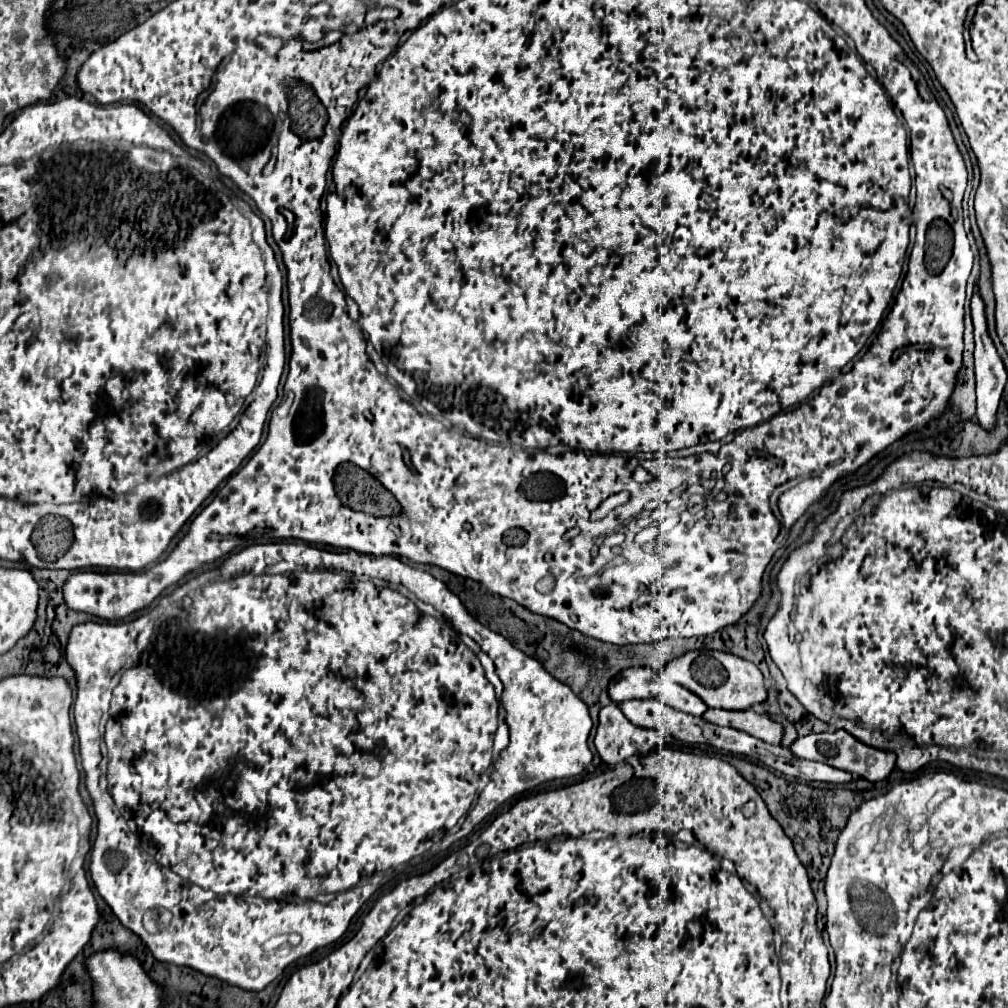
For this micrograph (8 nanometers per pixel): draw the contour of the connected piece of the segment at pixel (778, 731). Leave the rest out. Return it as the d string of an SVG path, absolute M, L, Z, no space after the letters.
M709 708L703 718L717 726L731 726L735 730L747 732L749 736L755 736L763 742L781 744L783 738L783 726L775 720L771 720L767 714L759 714L755 710L737 710L737 712L725 712L725 710L713 710Z

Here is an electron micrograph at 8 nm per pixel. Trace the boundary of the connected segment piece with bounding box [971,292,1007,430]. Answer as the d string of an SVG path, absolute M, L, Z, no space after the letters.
M975 292L971 300L971 314L973 314L973 326L975 326L975 376L977 376L977 422L981 424L983 430L993 430L995 428L995 414L999 406L999 398L1003 394L1003 386L1007 382L1007 372L1005 366L987 334L987 324L985 324L985 312L983 312L983 300L979 298L979 292Z

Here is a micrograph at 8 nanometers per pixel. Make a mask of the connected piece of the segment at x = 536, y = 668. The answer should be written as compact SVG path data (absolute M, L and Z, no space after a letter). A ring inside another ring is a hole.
M292 540L292 541L289 541L289 542L287 542L287 541L283 541L283 542L280 542L280 543L271 543L271 544L254 544L254 545L251 545L251 546L249 546L249 548L245 548L245 550L242 550L242 551L240 551L240 552L239 552L239 553L236 553L236 554L231 554L231 555L230 555L230 556L229 556L229 557L228 557L228 558L227 558L227 559L226 559L226 560L225 560L225 562L224 562L224 563L223 563L223 564L222 564L222 565L221 565L221 566L219 566L219 568L218 568L218 569L215 569L215 570L211 570L211 571L207 571L207 572L204 572L204 573L202 573L202 574L200 574L200 575L198 575L198 576L200 576L200 577L203 577L203 579L205 579L205 582L204 582L204 581L203 581L203 583L201 583L201 582L199 582L199 584L203 584L203 586L197 586L197 588L191 588L191 590L187 590L187 594L185 594L185 596L183 596L183 598L181 598L181 604L179 604L179 600L177 600L177 602L173 602L173 604L171 604L171 606L169 606L169 608L165 608L165 612L163 612L163 614L161 614L161 618L159 618L159 620L157 620L157 622L155 622L155 628L159 628L159 636L155 636L155 634L153 634L153 638L151 638L151 644L149 644L149 648L147 648L147 650L145 650L145 652L141 652L141 654L139 654L139 656L141 656L141 658L143 658L143 662L139 662L139 664L137 664L137 666L135 666L135 664L133 664L133 666L131 666L131 656L133 656L133 654L135 654L135 643L136 643L136 640L137 640L137 636L139 636L139 632L141 632L141 630L143 630L143 626L145 626L145 624L147 624L147 622L149 622L149 616L141 616L141 618L137 618L137 620L133 620L133 622L119 622L119 623L115 623L115 624L113 624L113 623L110 623L110 622L87 622L87 623L83 623L83 624L79 624L79 626L75 626L75 628L73 628L73 632L71 632L71 636L69 636L69 644L67 644L67 650L65 650L65 654L67 654L67 662L69 662L69 664L71 664L71 668L73 668L73 670L75 670L75 674L77 674L77 700L75 700L75 706L73 706L73 716L75 716L75 726L77 726L77 736L79 736L79 752L81 752L81 760L83 760L83 770L85 770L85 786L87 786L87 790L89 790L89 794L91 794L91 798L93 798L93 802L95 802L95 814L97 814L97 840L95 840L95 844L93 844L93 850L91 850L91 866L89 866L89 872L91 872L91 878L93 878L93 884L95 884L95 888L97 888L97 892L99 892L99 896L101 896L101 898L103 898L103 900L105 900L105 902L107 902L107 904L109 904L109 906L111 906L111 910L113 910L113 912L115 912L115 916L117 916L117 918L119 918L119 920L121 920L121 924L123 924L123 926L125 926L125 928L129 928L129 930L133 930L133 932L135 932L135 934L137 934L137 936L139 936L139 938L141 938L141 940L143 940L143 942L145 942L145 944L147 944L147 946L149 946L149 950L151 950L151 952L153 952L153 956L155 956L155 958L157 958L157 960L159 960L159 962L169 962L169 964L177 964L177 966L189 966L189 968L195 968L195 970L199 970L199 972L203 972L203 974L207 974L207 976L215 976L215 978L221 978L221 980L225 980L225 982L229 982L229 984L233 984L233 986L239 986L239 988L245 988L245 990L263 990L263 988L265 988L265 986L267 986L267 984L269 984L269 982L273 982L273 980L275 980L275 978L277 978L277 976L279 976L279 974L281 974L281 970L283 970L283 968L285 968L285 966L287 966L287 964L291 964L291 962L293 962L293 960L297 960L297 958L301 958L301 956L307 956L307 954L311 954L311 952L313 952L313 950L317 950L317 948L323 948L323 946L327 946L327 944L331 944L331 942L335 942L335 940L339 940L339 938L341 938L341 936L343 936L343 934L345 934L345 930L347 930L347 926L349 926L349 922L351 922L351 918L353 918L353 916L355 916L355 914L357 914L357 910L359 910L359 908L361 908L361 906L363 906L363 904L365 904L365 902L367 902L367 900L369 900L369 898L371 898L371 896L373 896L373 894L375 894L375 890L377 890L377 886L375 886L375 884L367 884L367 882L369 882L369 878L373 878L373 874L377 874L377 872L383 872L383 874L385 874L385 872L389 872L389 870L395 870L395 868L397 868L397 866L401 866L401 864L405 864L405 862L409 862L409 860L411 860L411 858L413 858L413 856L417 856L417 854L420 854L420 856L418 856L418 857L417 857L417 858L418 858L418 859L421 859L421 858L423 858L423 857L425 857L425 856L427 856L427 855L432 855L432 854L435 854L435 853L438 853L438 852L439 852L439 851L440 851L440 849L439 849L439 846L440 846L440 843L441 843L441 841L442 841L442 839L443 839L443 838L444 838L444 836L445 836L445 835L446 835L446 834L449 834L449 833L450 833L450 830L451 830L451 829L452 829L452 828L454 828L454 827L455 827L455 825L457 825L457 824L458 824L458 823L459 823L459 822L460 822L460 821L461 821L461 820L462 820L462 819L463 819L463 818L464 818L464 817L465 817L465 816L466 816L466 815L467 815L467 816L466 816L466 818L465 818L465 822L463 822L463 824L461 824L461 830L459 830L459 832L457 832L457 834L455 834L455 836L451 836L451 838L449 838L449 840L459 840L459 838L463 838L463 836L467 836L467 834L470 834L470 833L471 833L471 832L472 832L472 831L473 831L473 829L474 829L474 828L475 828L475 826L477 826L477 824L479 824L479 822L481 822L481 820L483 820L483 819L484 819L484 818L485 818L485 816L489 816L489 814L491 814L491 812L493 812L493 810L495 810L495 808L497 808L497 806L499 806L499 804L503 804L503 802L507 802L507 800L509 800L509 798L513 798L513 796L515 796L515 794L521 794L521 792L525 792L525 790L529 790L529 788L535 788L535 786L539 786L539 784L543 784L543 782L551 782L551 780L559 780L559 778L571 778L571 776L577 776L577 774L581 774L581 772L583 772L583 770L585 770L585 768L587 768L587 764L589 764L589 762L591 762L591 750L589 750L589 746L587 746L587 738L589 738L589 732L591 732L591 726L593 726L593 722L591 722L591 716L589 716L589 708L587 708L587 706L585 706L585 702L583 702L583 700L581 700L581 698L579 698L579 696L575 696L575 694L573 694L573 690L571 690L571 688L569 688L569 686L565 686L565 684L561 684L561 682L559 682L559 680L555 680L555 678L553 678L553 676L551 676L551 674L549 674L549 672L547 672L547 670L545 670L545 668L543 668L543 666L541 666L541 664L539 664L539 662L537 662L537 660L533 660L533 658L529 658L529 656L525 656L525 654L523 654L523 652L521 652L521 650L517 650L517 648L515 648L515 646L511 646L511 644L509 644L509 642L507 642L507 640L505 640L505 638L503 638L503 636L501 636L501 634L497 634L497 632L493 632L493 630L489 630L489 628L485 628L485 626L483 626L483 624L479 624L479 622L477 622L477 620L475 620L475 618L473 618L473 616L471 616L471 614L469 614L469 612L467 612L467 608L465 608L465 606L463 606L463 604L461 604L461 600L459 600L459 598L457 598L457 596L455 596L455 594L453 594L453 592L451 592L451 590L447 590L447 586L445 586L445 584L443 584L443 582L441 582L441 580L437 580L437 578L433 578L433 576L431 576L431 574L427 574L427 572L423 572L423 570L415 570L415 568L411 568L411 566L407 566L407 564L403 564L403 562L399 562L399 560L397 560L397 558L391 558L391 556L389 556L389 558L371 558L371 556L367 556L367 554L359 554L359 552L355 552L355 550L343 550L343 552L329 552L329 550L326 550L326 549L319 549L319 548L316 548L316 547L314 547L314 546L311 546L311 545L309 545L309 544L308 544L308 543L305 543L305 542L303 542L303 541L300 541L300 540L294 540L294 541L293 541L293 540ZM277 564L279 564L279 574L262 574L262 573L265 573L265 572L269 572L269 570L275 570L275 568L273 568L273 566L277 566ZM329 570L333 570L333 572L340 572L340 571L343 571L343 572L347 572L347 573L349 573L349 574L353 574L353 576L369 576L369 578L381 578L381 580L387 580L387 582L391 582L391 584L403 584L403 586L405 586L405 588L407 588L407 590L409 590L409 592L413 592L413 594L415 594L415 596L417 596L417 598L419 598L419 600L421 600L421 602L425 602L425 604L431 604L431 606L433 606L433 608L435 608L435 610L437 610L437 612L439 612L439 614L441 614L441 616L443 616L443 618L445 618L445 620L447 620L447 622L445 622L445 620L437 620L437 618L433 618L433 616L425 616L425 614L421 614L421 612L419 612L419 610L417 610L417 606L415 606L415 604L413 604L413 602L411 602L411 600L409 600L409 598L405 598L405 596L403 596L403 594L399 594L399 592L395 592L395 590L391 590L391 588L389 588L389 586L387 586L387 584L379 584L379 582L373 582L373 580L357 580L357 578L353 578L353 596L347 596L347 594L351 594L351 590L345 590L345 588L343 588L343 586L345 586L345 582L343 582L343 578L345 578L345 576L339 576L339 574L333 574L333 572L329 572ZM319 606L323 606L323 610L325 610L325 616L323 616L323 620L321 620L321 618L319 618L319 614L317 614L317 616L313 616L313 612L315 612L315 608L319 608ZM99 701L101 701L101 702L102 702L102 703L103 703L103 706L102 706L102 712L103 712L103 718L104 718L104 720L102 720L102 721L101 721L101 723L100 723L100 728L105 728L105 725L106 725L106 723L107 723L107 722L108 722L108 720L109 720L109 719L110 719L110 718L111 718L111 717L110 717L110 715L109 715L109 703L110 703L110 701L111 701L111 716L113 716L113 720L111 720L111 722L109 722L109 724L107 724L107 732L105 732L105 742L107 742L107 748L109 748L109 766L107 766L107 764L108 764L108 757L107 757L107 748L106 748L106 745L105 745L105 743L104 743L104 741L102 741L102 743L101 743L101 744L100 744L100 749L101 749L101 752L99 752L99 742L101 742L101 734L99 734L99 720L101 720L101 708L99 708ZM491 746L493 746L493 755L494 755L494 757L495 757L495 759L496 759L496 758L497 758L497 757L498 757L498 756L499 756L499 758L497 758L497 760L495 760L495 768L497 768L497 770L493 770L493 772L491 772L491 782L489 782L489 784L487 784L487 788L485 788L485 790L483 790L483 791L482 791L482 792L481 792L481 793L480 793L480 794L479 794L479 795L478 795L478 798L477 798L477 802L476 802L476 804L475 804L475 806L473 806L473 809L472 809L472 810L471 810L471 809L470 809L470 811L469 811L469 806L471 806L471 802L473 802L473 796L475 796L475 790L477 790L477 784L479 784L479 776L481 776L481 774L483 774L483 772L485 772L485 770L487 770L487 768L489 768L489 766L491 766L491 762L493 762L493 756L491 756ZM289 896L295 896L295 898L299 898L299 899L297 899L297 900L298 900L298 902L300 902L300 903L295 903L295 902L286 902L286 901L280 901L280 900L285 900L285 898L289 898ZM147 912L151 912L151 930L147 930L147 926L145 926L145 914L147 914Z

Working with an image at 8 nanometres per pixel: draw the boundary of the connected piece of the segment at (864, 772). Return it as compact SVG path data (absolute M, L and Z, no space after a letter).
M837 730L833 734L823 732L823 734L801 736L793 742L791 752L799 758L805 758L805 760L817 760L817 762L823 762L827 766L843 768L845 772L851 772L853 776L865 778L869 782L879 782L879 780L887 778L891 774L891 770L895 768L895 754L893 752L871 748L871 746L859 742L857 738L853 738L851 734L847 734L845 730Z

